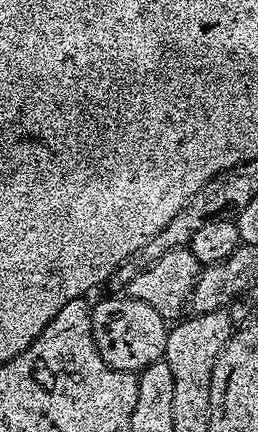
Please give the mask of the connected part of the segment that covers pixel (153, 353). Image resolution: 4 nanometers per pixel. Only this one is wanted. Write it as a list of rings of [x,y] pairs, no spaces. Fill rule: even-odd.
[[[110,298],[93,305],[90,313],[90,329],[94,345],[108,366],[121,372],[139,373],[152,362],[163,359],[166,354],[167,321],[152,306],[129,298]]]

